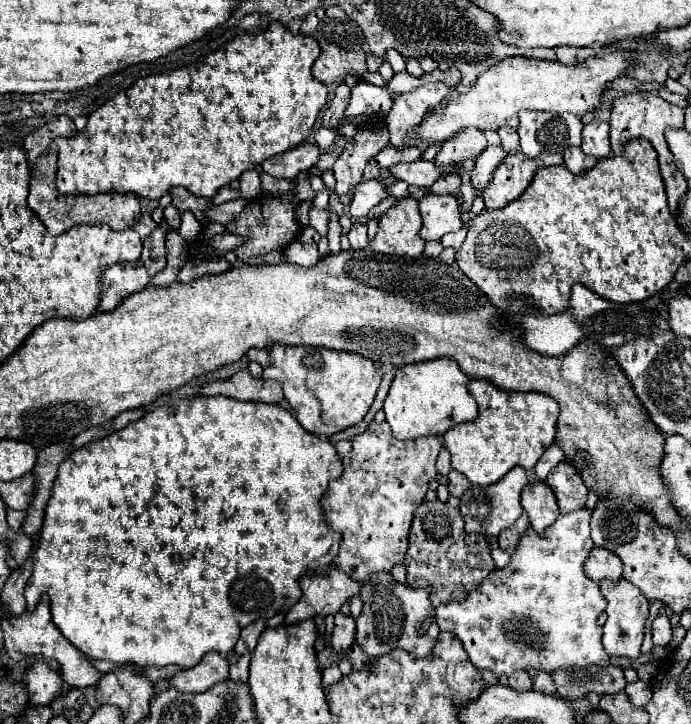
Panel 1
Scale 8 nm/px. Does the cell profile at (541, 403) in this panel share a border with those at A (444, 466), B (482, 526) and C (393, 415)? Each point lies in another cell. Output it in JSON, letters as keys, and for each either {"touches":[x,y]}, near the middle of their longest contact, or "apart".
{"A":{"touches":[450,455]},"B":{"touches":[503,476]},"C":{"touches":[477,409]}}

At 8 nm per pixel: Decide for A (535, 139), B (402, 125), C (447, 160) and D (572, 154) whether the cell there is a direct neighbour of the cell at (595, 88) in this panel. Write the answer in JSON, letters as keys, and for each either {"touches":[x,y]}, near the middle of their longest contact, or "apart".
{"A":{"touches":[544,110]},"B":{"touches":[418,123]},"C":{"touches":[461,130]},"D":"apart"}

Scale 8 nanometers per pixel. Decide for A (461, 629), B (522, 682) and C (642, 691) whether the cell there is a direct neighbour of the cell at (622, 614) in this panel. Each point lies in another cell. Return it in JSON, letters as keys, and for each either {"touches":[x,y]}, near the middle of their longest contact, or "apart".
{"A":{"touches":[602,643]},"B":"apart","C":"apart"}

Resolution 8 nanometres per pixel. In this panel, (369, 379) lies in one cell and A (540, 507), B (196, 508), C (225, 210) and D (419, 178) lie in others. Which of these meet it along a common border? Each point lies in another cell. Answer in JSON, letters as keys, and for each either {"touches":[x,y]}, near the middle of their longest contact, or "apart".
{"A":"apart","B":{"touches":[308,430]},"C":"apart","D":"apart"}

